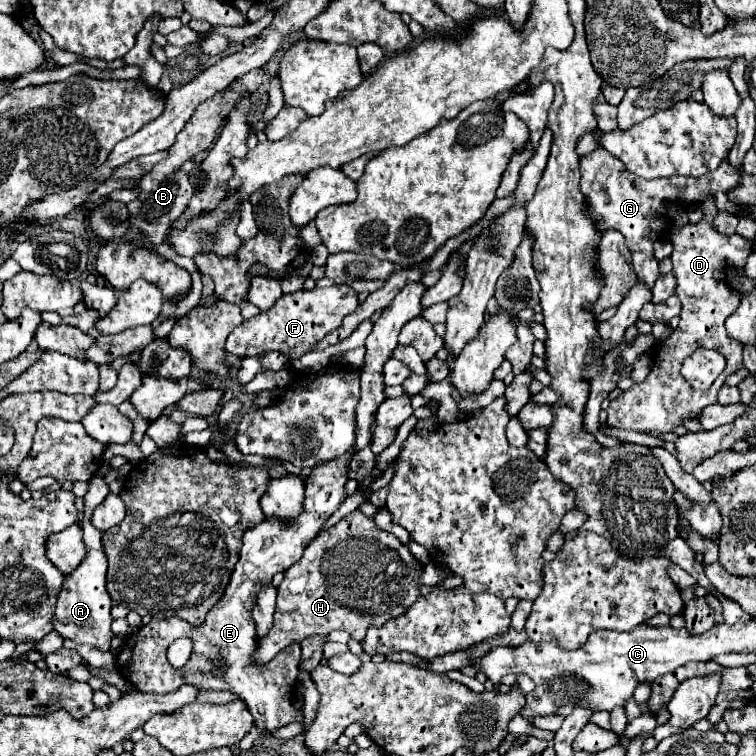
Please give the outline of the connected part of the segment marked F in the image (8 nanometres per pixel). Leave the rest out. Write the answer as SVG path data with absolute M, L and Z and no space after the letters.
M334 284L330 288L314 288L314 290L300 290L300 292L294 292L294 294L284 294L280 300L276 300L276 304L270 310L260 312L256 318L244 320L228 336L226 350L234 356L256 356L264 350L278 350L278 352L284 352L290 360L300 358L302 354L310 352L310 348L320 338L324 338L324 334L328 334L328 330L334 330L336 326L340 326L342 318L346 314L352 314L352 310L356 310L356 306L358 306L358 292L354 288L346 286L346 284Z

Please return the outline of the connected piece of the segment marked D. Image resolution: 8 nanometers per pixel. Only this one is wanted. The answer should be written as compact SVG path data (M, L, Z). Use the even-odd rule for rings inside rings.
M708 196L704 202L700 202L700 210L704 212L704 216L698 224L676 228L670 236L670 242L674 246L670 258L674 264L674 276L678 280L676 296L682 302L680 324L670 338L660 340L654 346L650 376L610 402L608 424L614 428L624 428L640 434L672 432L676 426L682 424L684 418L698 418L704 407L716 404L718 390L722 388L724 378L742 368L742 346L740 342L732 340L724 328L724 320L740 306L740 294L732 292L732 288L724 282L722 272L726 270L726 266L734 266L742 272L752 250L752 242L738 234L724 236L714 228L714 220L718 216L716 198ZM698 348L718 350L726 358L726 368L710 386L710 390L694 390L680 374L684 358L692 356Z

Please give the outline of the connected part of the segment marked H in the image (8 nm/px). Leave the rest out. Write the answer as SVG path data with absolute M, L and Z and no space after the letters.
M354 510L336 526L316 536L304 550L304 556L284 572L284 580L278 586L274 626L268 632L268 636L260 640L260 646L254 654L256 662L268 662L282 648L294 642L302 642L310 636L328 636L334 630L346 630L354 640L362 642L370 626L384 626L388 620L398 618L416 600L420 600L422 570L424 568L418 562L418 558L394 534L380 530L372 518L364 516L360 510Z

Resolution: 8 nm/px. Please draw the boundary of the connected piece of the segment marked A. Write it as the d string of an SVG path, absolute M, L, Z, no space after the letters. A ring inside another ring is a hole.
M102 472L96 474L96 478L90 478L90 488L88 494L84 496L86 502L86 510L84 510L84 520L82 520L82 528L84 528L84 542L88 542L88 554L84 558L84 562L78 566L78 570L74 570L72 574L68 574L64 578L64 586L60 592L60 600L56 604L56 616L54 616L54 630L64 636L74 640L76 644L90 644L102 652L110 650L110 640L112 640L112 616L110 616L110 608L112 608L112 600L106 592L106 554L102 548L102 532L96 530L90 524L90 514L92 510L106 498L106 494L110 492L108 484L102 480Z

